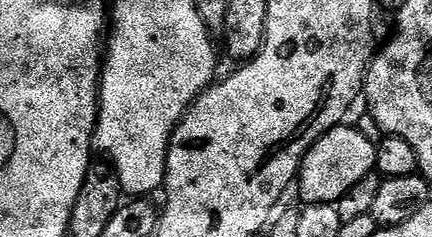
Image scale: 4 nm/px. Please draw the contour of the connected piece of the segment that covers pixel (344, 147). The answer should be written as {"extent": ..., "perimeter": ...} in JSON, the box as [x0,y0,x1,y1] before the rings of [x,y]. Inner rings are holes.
{"extent":[297,123,376,205],"perimeter":[[[344,123],[335,129],[330,129],[305,155],[305,159],[299,168],[297,189],[302,199],[309,205],[329,205],[341,199],[353,183],[365,179],[375,169],[376,142],[365,139],[358,127],[352,127]]]}

